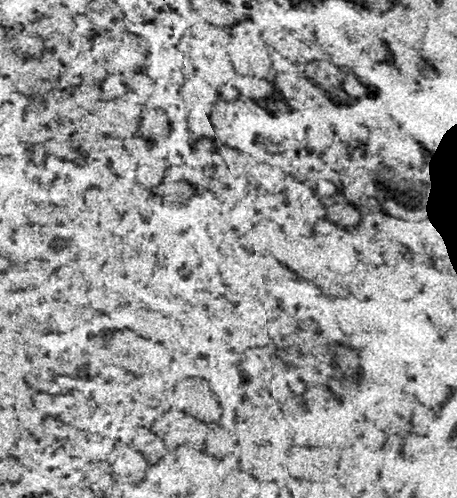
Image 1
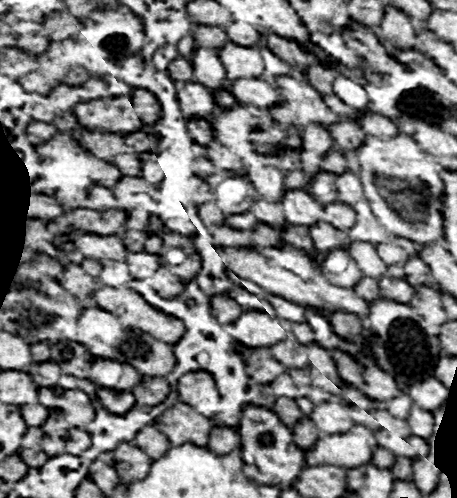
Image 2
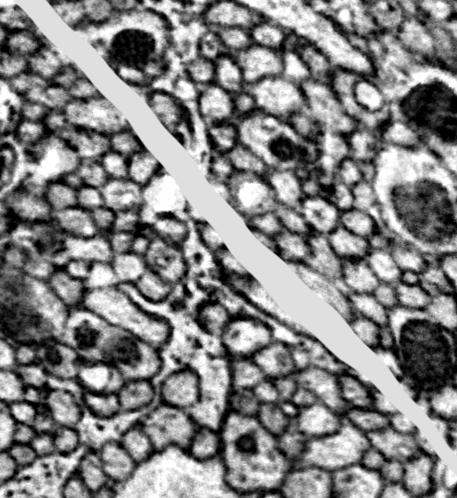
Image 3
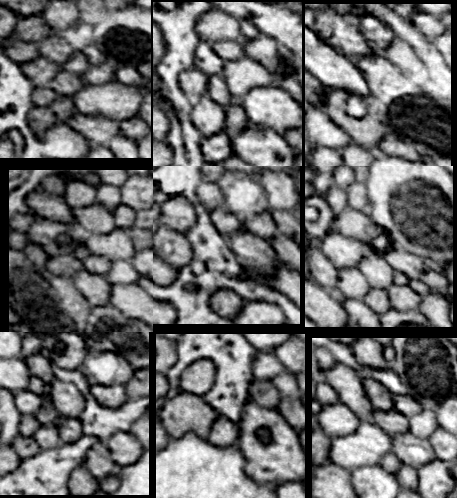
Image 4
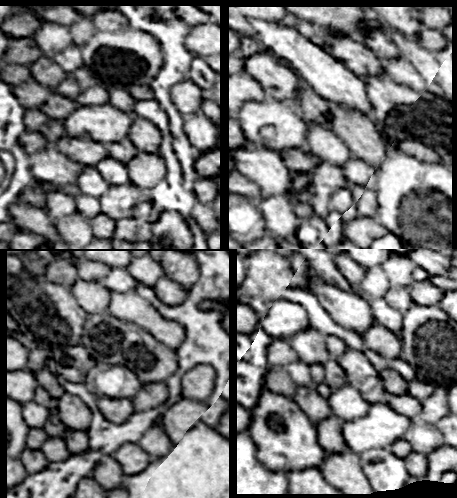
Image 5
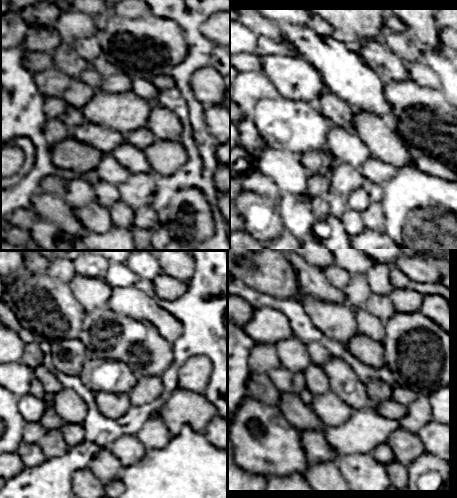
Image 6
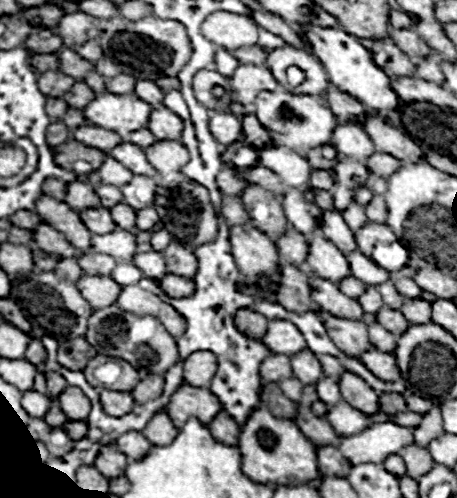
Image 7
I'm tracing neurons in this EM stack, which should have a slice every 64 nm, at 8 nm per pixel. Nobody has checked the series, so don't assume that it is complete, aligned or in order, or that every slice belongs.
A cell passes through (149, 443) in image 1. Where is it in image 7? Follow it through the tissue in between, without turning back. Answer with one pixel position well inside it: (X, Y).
(161, 431)

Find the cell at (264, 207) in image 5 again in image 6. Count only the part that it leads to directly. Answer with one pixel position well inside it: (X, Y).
(298, 218)

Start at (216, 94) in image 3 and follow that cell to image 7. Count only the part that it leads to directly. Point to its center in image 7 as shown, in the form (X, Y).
(226, 128)

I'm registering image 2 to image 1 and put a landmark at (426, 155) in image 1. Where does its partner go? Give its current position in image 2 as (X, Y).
(422, 158)

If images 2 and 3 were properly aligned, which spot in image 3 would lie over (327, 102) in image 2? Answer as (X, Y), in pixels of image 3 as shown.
(342, 103)

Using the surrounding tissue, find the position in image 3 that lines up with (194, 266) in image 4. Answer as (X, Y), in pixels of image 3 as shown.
(189, 284)

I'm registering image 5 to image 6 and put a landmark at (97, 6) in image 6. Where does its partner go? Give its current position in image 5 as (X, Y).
(81, 19)

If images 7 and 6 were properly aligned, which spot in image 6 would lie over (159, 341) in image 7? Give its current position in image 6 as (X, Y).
(156, 344)

